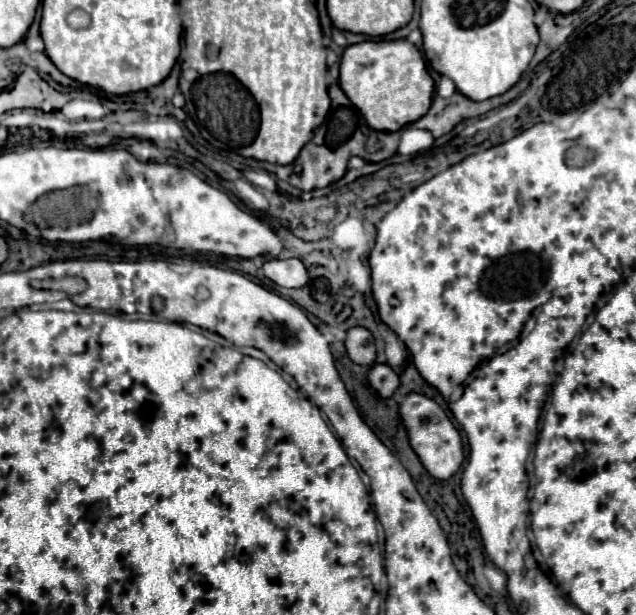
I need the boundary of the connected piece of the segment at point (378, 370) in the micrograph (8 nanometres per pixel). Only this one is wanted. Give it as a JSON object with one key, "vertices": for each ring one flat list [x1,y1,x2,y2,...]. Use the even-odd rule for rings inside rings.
{"vertices":[[374,364,368,372,368,380,382,398,390,398,400,386,398,374,388,364]]}

